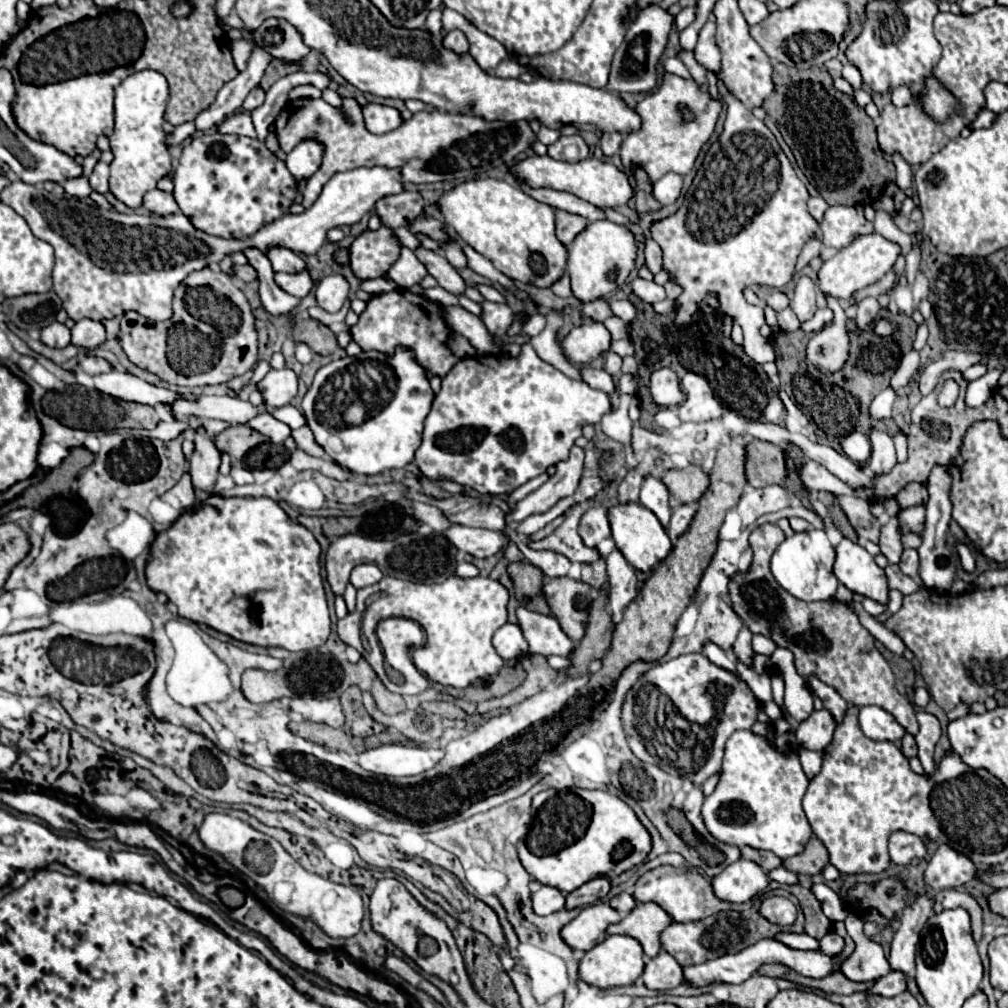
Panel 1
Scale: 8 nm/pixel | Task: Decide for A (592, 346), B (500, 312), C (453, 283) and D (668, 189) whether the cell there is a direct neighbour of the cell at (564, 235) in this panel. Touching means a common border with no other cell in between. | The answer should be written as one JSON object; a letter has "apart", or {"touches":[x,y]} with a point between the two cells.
{"A":"apart","B":"apart","C":"apart","D":"apart"}

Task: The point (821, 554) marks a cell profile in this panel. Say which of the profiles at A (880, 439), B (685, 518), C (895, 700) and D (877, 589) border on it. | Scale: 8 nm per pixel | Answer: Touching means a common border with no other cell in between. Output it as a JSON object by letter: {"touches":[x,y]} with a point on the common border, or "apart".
{"A":"apart","B":"apart","C":{"touches":[784,588]},"D":{"touches":[832,567]}}

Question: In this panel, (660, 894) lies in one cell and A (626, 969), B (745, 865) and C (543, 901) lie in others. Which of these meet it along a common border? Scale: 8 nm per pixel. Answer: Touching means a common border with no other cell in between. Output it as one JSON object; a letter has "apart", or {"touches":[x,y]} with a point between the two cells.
{"A":"apart","B":{"touches":[721,898]},"C":"apart"}

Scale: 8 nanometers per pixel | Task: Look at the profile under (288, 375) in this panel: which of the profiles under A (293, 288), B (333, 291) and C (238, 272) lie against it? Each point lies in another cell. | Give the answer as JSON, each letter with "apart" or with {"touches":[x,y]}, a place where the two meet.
{"A":"apart","B":"apart","C":"apart"}

